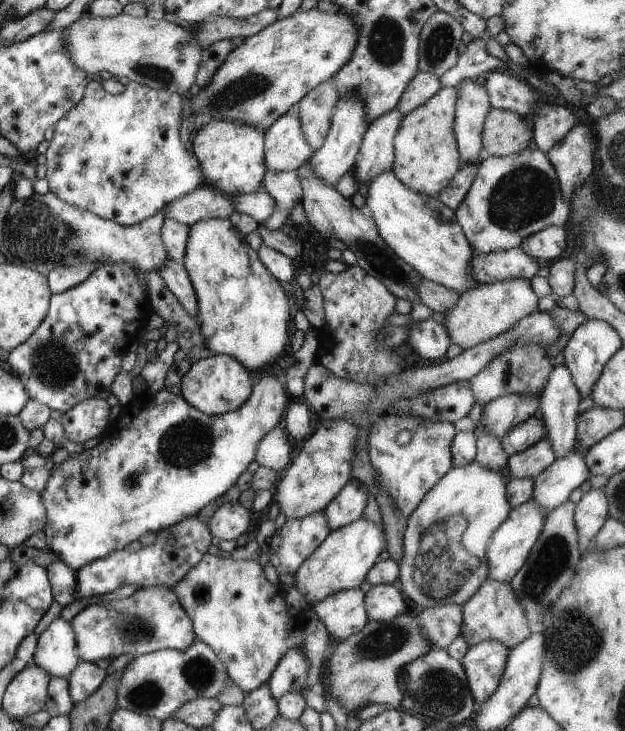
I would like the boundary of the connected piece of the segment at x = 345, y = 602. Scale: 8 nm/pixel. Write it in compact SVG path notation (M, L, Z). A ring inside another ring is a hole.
M360 587L340 590L314 604L313 609L330 636L339 642L362 630L369 621L364 598Z

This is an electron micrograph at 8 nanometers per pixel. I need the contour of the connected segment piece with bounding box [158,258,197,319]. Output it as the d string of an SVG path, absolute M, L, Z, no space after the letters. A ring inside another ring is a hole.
M168 258L158 272L168 285L170 292L172 292L172 294L178 298L180 304L182 304L182 308L184 308L192 318L197 319L197 296L184 266L184 261Z

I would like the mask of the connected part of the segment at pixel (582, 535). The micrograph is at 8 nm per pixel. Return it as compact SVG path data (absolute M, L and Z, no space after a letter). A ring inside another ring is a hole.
M602 487L591 488L589 492L583 494L574 510L578 546L582 553L587 551L608 517L608 496Z

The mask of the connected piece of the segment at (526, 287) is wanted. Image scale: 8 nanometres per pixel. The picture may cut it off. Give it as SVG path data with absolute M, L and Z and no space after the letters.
M512 278L492 284L476 283L460 295L456 306L446 312L443 324L450 336L450 344L456 344L462 350L488 342L491 338L512 328L521 318L538 309L538 296L532 290L531 280Z

